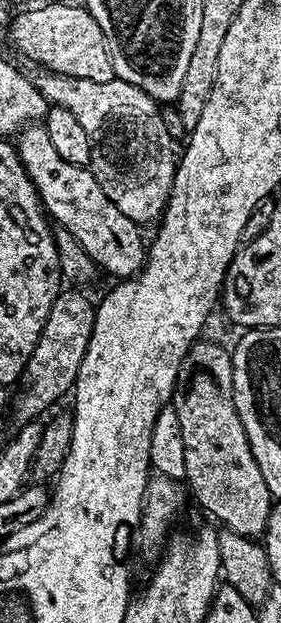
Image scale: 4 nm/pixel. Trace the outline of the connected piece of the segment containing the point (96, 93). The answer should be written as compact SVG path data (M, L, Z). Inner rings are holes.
M40 72L40 75L35 75L34 81L38 92L42 92L42 96L49 104L70 108L78 124L82 124L82 129L86 131L86 136L92 142L90 163L92 175L94 180L98 180L102 192L106 192L106 196L114 200L114 208L119 208L125 216L130 216L130 220L138 224L152 221L155 223L168 205L178 161L178 150L172 147L175 146L174 140L170 132L166 132L164 116L158 103L146 92L134 88L134 84L126 84L115 76L109 82L99 82L65 74Z

